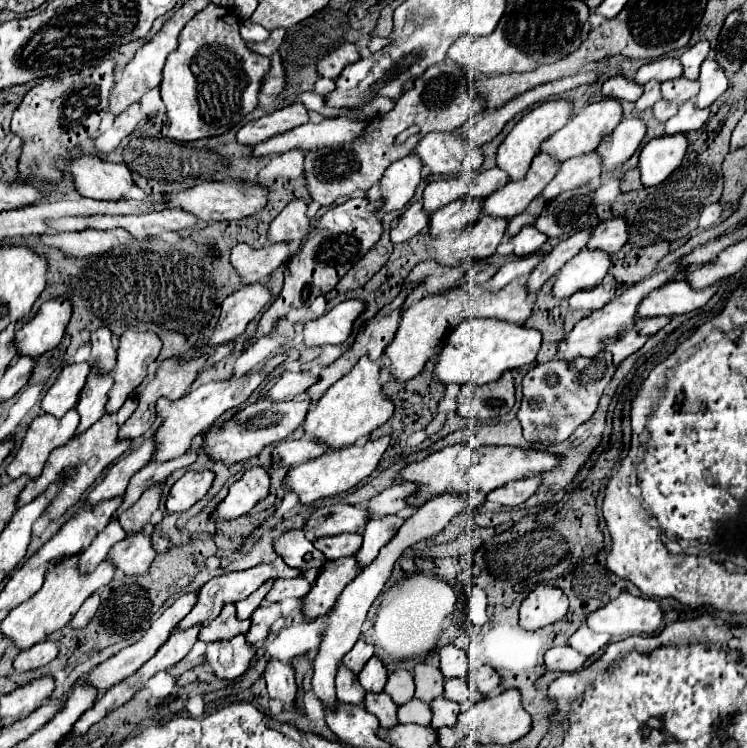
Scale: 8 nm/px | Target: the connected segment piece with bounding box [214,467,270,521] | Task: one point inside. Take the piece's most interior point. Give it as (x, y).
(253, 485)

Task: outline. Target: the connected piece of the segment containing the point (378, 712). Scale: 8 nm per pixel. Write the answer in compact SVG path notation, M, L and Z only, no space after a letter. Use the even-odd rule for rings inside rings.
M372 691L366 693L364 709L378 719L382 729L398 725L396 703L392 703L392 699L388 699L388 695L384 695L384 693L372 693Z

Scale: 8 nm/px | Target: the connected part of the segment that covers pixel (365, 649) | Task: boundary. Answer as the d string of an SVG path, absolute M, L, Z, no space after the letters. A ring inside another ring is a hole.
M358 639L356 645L344 655L342 663L348 665L348 667L352 667L352 673L358 673L372 655L374 655L374 647L368 645L368 643L364 643L362 639Z

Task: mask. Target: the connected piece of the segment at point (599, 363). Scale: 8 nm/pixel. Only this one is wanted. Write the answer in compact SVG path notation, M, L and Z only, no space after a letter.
M600 353L592 359L576 359L572 363L560 363L560 359L554 359L528 371L522 379L522 401L516 415L522 425L524 439L532 445L566 441L576 427L594 415L600 395L610 383L614 371L616 367L608 353Z

